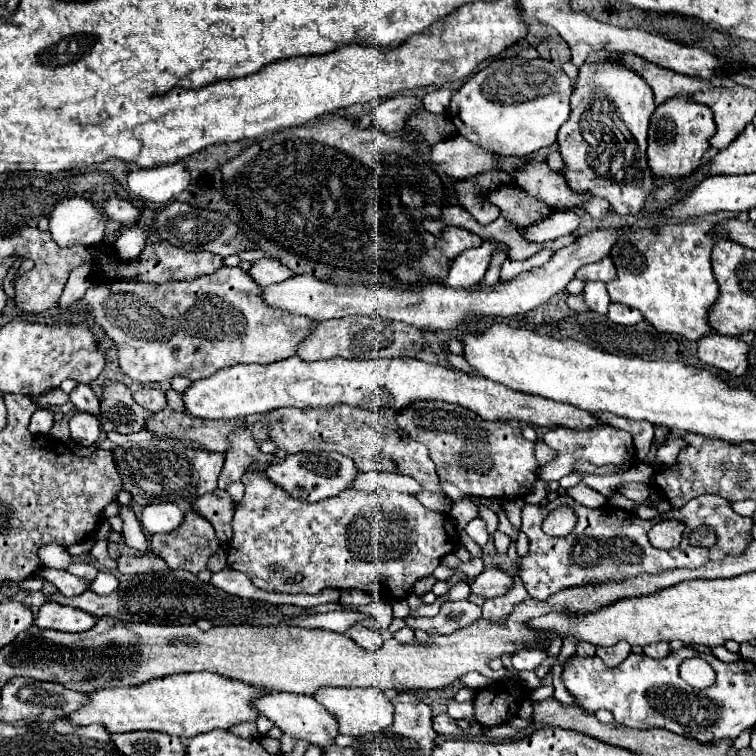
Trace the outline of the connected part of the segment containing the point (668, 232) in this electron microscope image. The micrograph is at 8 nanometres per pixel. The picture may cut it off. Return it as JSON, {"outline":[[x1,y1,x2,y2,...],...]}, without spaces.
{"outline":[[692,220,692,222,680,222,680,224,662,224,652,232,652,228,644,230,624,230,620,240,612,246,610,258,614,260,618,268,616,280,608,282,608,294,612,302,638,308,644,318,656,326,660,332,668,334,680,334,688,340,700,340,710,332,708,320,706,320,706,310,712,306,712,302,718,298,718,284,712,276,710,268,710,250,712,250,712,222,706,220]]}

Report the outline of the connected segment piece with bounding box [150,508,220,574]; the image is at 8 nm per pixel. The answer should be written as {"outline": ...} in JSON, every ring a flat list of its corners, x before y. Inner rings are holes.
{"outline":[[190,508,184,512,184,522,180,524,180,528,176,528,176,532,154,534,150,538,152,552,156,552,160,558,164,558,172,570,182,568,182,570,188,570,192,574,206,570,206,562,218,550,218,546,220,546,220,540,216,538,212,524,204,516,196,514,196,510,190,510]]}

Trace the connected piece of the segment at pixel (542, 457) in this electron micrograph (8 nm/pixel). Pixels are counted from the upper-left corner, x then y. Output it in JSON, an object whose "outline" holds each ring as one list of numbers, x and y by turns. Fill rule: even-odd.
{"outline":[[536,442,536,462,540,466,552,462,556,458,556,452,552,452,552,448,548,448,544,442]]}

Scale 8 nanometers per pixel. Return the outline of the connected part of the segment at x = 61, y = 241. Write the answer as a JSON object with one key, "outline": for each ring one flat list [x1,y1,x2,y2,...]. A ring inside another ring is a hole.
{"outline":[[84,198,62,200,50,216,50,234,58,246,94,246,104,238,102,212]]}

